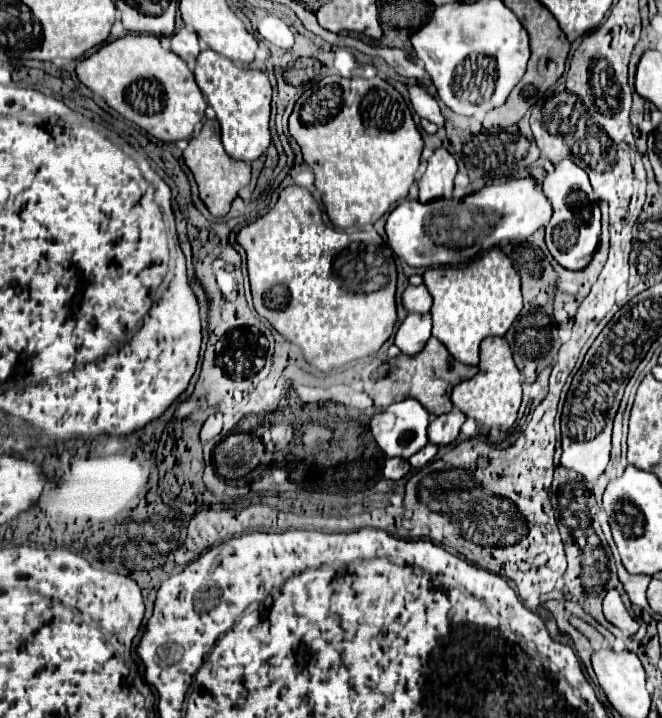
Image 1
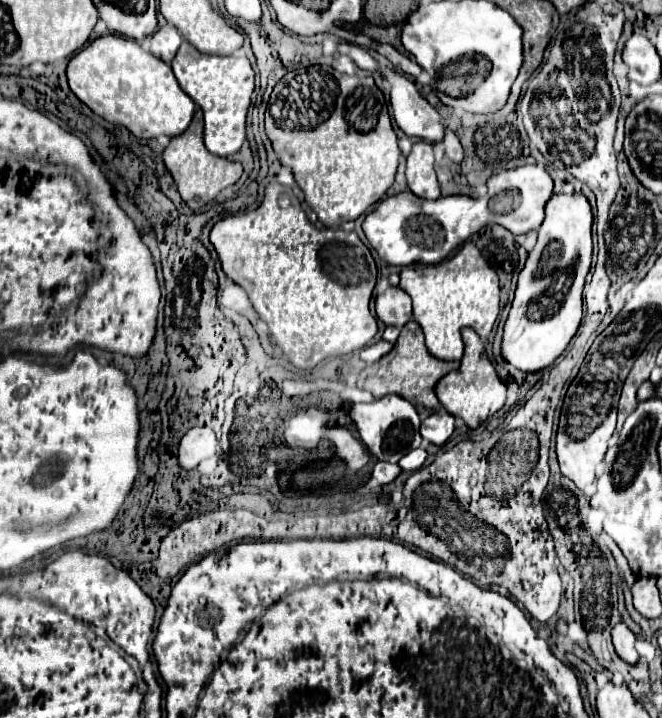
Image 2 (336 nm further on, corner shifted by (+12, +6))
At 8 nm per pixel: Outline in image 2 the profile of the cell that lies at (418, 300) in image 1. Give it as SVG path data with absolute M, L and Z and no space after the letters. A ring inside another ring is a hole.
M388 287L384 293L376 295L376 315L386 325L404 327L412 317L412 303L406 291L400 287Z

